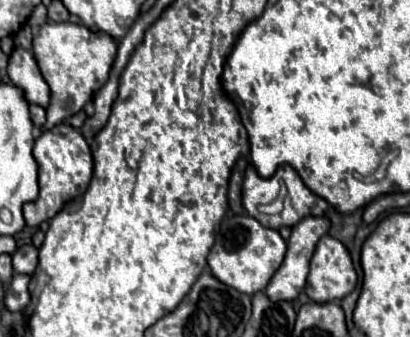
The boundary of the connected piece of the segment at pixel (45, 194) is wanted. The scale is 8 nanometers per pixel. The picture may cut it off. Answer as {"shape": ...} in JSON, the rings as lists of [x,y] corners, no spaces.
{"shape":[[[56,124],[52,130],[46,130],[40,134],[40,138],[34,144],[32,156],[38,164],[38,186],[40,194],[36,202],[24,204],[24,214],[26,214],[26,224],[28,226],[38,226],[46,220],[52,220],[66,202],[74,200],[82,192],[86,192],[90,178],[92,178],[92,154],[78,130],[74,130],[70,124]]]}

